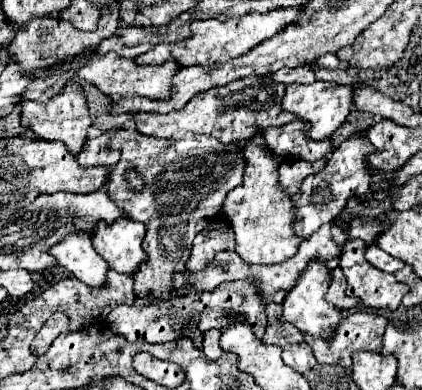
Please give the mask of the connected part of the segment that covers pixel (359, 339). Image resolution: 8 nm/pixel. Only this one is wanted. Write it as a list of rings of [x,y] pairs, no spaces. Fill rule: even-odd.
[[[354,312],[354,314],[344,314],[340,326],[334,332],[332,342],[324,340],[324,338],[310,338],[304,336],[304,340],[310,344],[310,348],[314,350],[314,356],[320,364],[340,364],[344,368],[352,366],[352,354],[358,350],[370,350],[370,352],[380,352],[382,350],[382,334],[386,330],[388,324],[394,324],[398,328],[402,328],[404,324],[400,322],[392,322],[380,314],[374,312]]]

